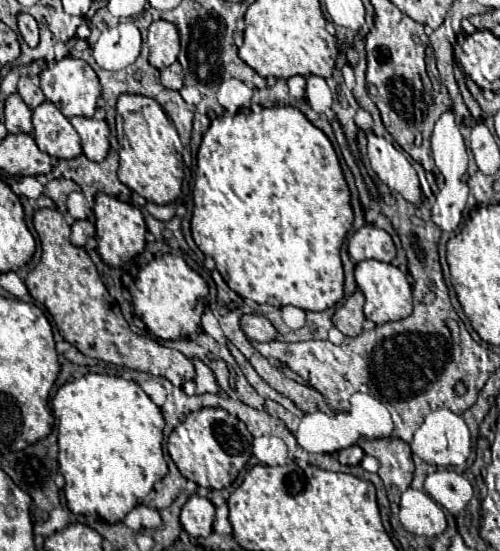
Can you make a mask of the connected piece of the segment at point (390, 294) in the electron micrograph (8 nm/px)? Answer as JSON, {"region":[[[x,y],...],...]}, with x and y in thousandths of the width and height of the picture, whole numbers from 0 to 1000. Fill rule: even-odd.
{"region":[[[726,472],[710,483],[710,512],[714,523],[730,534],[730,577],[750,588],[770,588],[786,581],[814,577],[826,563],[822,552],[822,515],[814,501],[786,479],[770,479],[758,472]]]}

